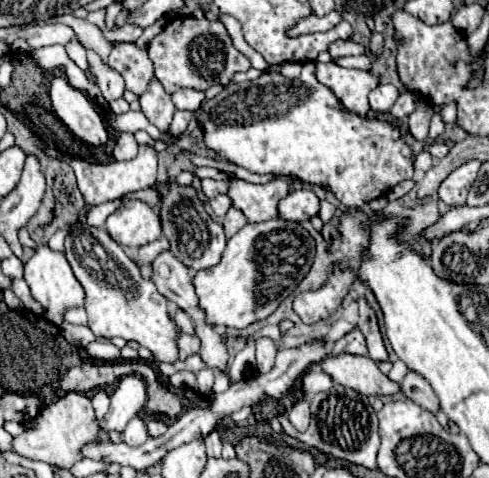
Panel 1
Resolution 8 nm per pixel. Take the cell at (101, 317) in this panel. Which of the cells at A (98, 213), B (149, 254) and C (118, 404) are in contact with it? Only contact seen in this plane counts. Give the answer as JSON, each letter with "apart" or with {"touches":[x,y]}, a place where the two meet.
{"A":{"touches":[92,226]},"B":{"touches":[135,260]},"C":"apart"}

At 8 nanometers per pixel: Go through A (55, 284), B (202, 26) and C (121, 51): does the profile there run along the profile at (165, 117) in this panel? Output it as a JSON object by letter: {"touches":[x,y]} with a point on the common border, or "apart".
{"A":"apart","B":{"touches":[162,86]},"C":{"touches":[148,87]}}

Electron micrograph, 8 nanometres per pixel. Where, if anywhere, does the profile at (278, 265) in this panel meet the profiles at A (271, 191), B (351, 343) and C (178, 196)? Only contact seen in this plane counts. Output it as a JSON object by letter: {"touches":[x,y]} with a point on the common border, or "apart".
{"A":{"touches":[263,220]},"B":"apart","C":{"touches":[216,263]}}

